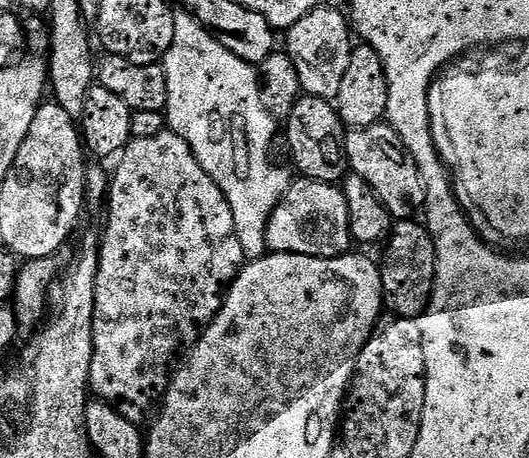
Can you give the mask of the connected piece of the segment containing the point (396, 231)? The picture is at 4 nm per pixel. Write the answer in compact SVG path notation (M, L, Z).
M417 219L403 220L391 231L386 246L386 261L381 261L380 271L389 311L395 316L418 320L430 307L434 279L438 273L434 235L427 230L425 223Z

